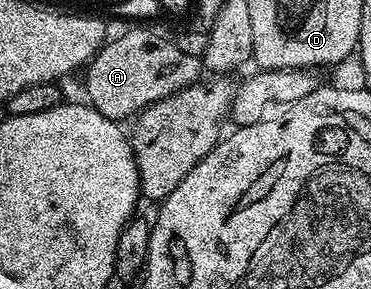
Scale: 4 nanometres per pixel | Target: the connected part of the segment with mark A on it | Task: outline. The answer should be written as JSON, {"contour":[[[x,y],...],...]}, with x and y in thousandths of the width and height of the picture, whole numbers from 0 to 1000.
{"contour":[[[353,90],[345,111],[332,111],[321,128],[307,138],[307,131],[291,135],[286,149],[280,149],[278,163],[267,170],[267,183],[256,190],[251,204],[245,204],[245,218],[232,225],[229,253],[235,249],[235,266],[226,270],[224,291],[235,301],[235,332],[229,332],[232,356],[243,360],[245,370],[256,374],[272,394],[283,394],[283,408],[294,408],[296,415],[313,422],[332,422],[332,412],[340,401],[348,408],[361,405],[367,394],[385,384],[399,363],[423,356],[423,349],[434,343],[450,343],[461,329],[477,325],[482,315],[499,311],[501,301],[520,301],[528,291],[539,287],[542,266],[536,260],[550,260],[553,239],[547,232],[544,204],[534,194],[523,194],[520,187],[499,187],[491,173],[477,173],[477,159],[472,156],[469,135],[437,125],[429,111],[415,111],[407,100],[407,90]]]}

